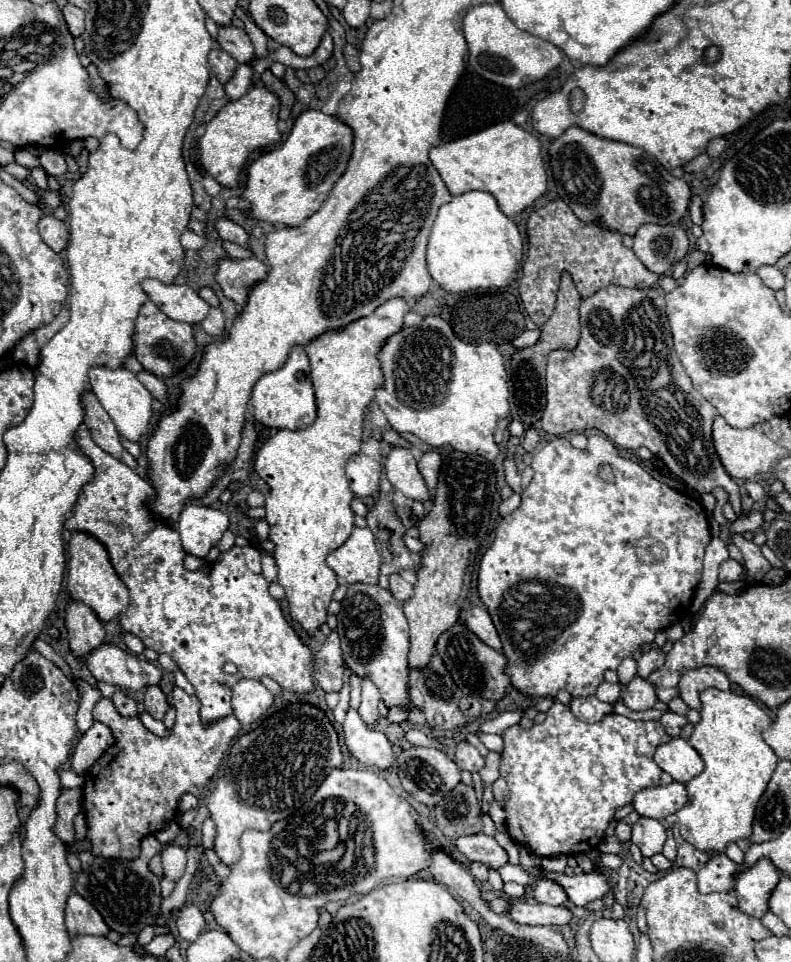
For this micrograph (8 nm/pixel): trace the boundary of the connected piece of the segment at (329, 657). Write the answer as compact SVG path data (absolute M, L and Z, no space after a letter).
M332 631L320 651L314 655L314 679L324 691L340 691L344 671L340 639L338 633Z

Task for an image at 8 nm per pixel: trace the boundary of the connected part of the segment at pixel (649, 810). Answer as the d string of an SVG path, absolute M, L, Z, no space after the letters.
M672 781L666 787L650 787L634 797L634 809L642 817L652 817L652 819L664 819L672 813L676 813L680 807L684 807L688 801L686 795L686 785Z

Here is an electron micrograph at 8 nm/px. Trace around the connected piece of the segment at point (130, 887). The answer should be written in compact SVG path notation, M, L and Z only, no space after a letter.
M146 835L140 843L140 855L136 859L102 859L98 857L98 869L82 869L86 881L76 881L76 891L90 901L96 911L102 915L106 925L120 933L140 933L144 927L156 925L156 917L160 915L160 875L154 875L148 867L150 859L162 851L162 845Z

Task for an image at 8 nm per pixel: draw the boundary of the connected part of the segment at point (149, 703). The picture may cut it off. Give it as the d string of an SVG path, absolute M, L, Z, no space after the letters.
M148 687L146 693L144 693L144 705L146 705L146 711L154 717L154 719L164 719L164 713L168 711L168 701L166 701L166 695L162 693L160 687Z

